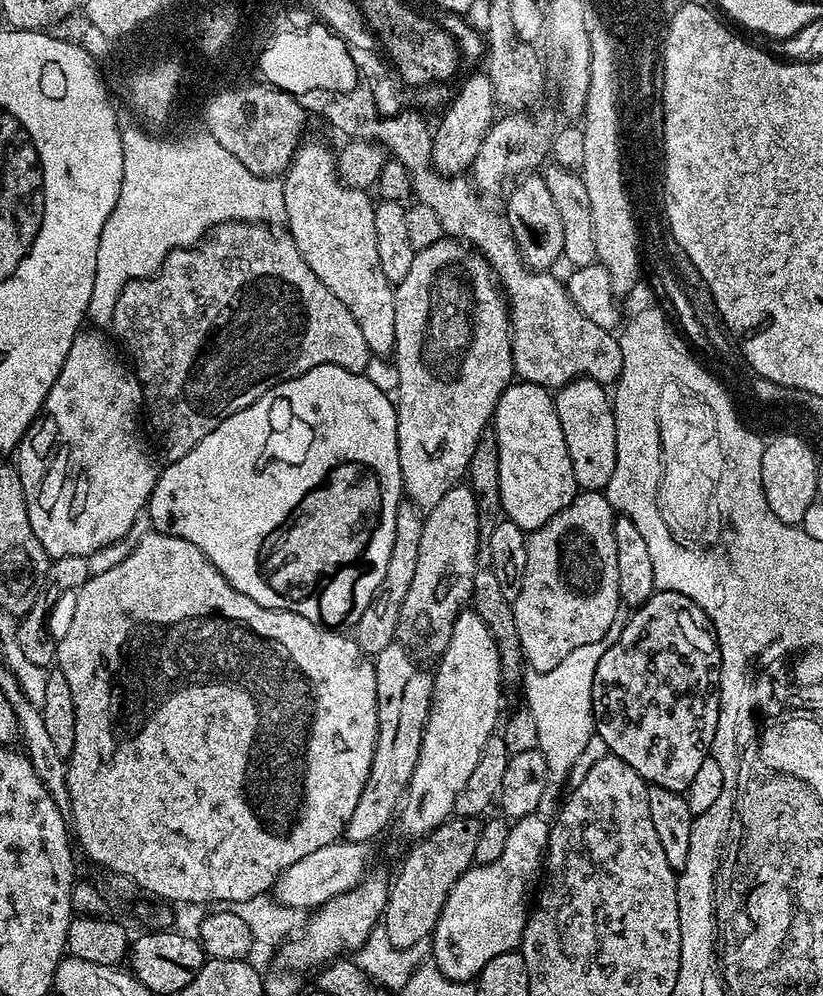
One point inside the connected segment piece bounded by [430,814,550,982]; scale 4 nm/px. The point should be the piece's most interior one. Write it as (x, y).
(486, 910)

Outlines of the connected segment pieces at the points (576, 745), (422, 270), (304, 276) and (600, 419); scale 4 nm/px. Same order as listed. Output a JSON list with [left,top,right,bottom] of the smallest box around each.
[[524,643,605,784],[394,238,513,510],[110,220,370,461],[554,378,616,492]]

